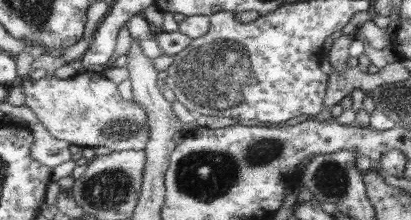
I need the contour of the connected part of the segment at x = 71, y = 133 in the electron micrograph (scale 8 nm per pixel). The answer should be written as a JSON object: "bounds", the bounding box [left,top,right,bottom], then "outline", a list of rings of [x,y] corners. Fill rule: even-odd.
{"bounds":[21,71,151,151],"outline":[[[86,71],[77,73],[68,79],[43,77],[39,80],[25,78],[21,80],[24,92],[24,104],[32,109],[38,122],[43,124],[48,132],[60,140],[81,147],[106,146],[112,151],[144,150],[150,140],[151,128],[149,127],[148,112],[136,100],[124,100],[118,91],[118,84],[109,80],[104,73]]]}

